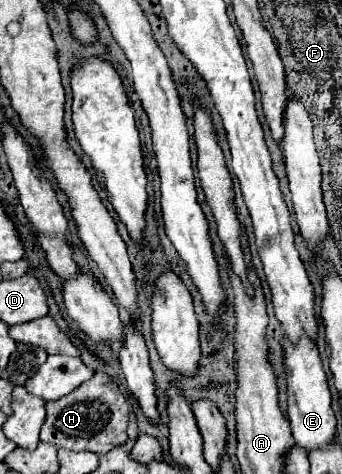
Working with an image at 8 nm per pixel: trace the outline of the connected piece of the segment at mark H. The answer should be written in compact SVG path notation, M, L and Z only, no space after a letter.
M96 372L92 380L82 382L68 396L62 396L54 402L46 402L46 422L40 430L40 440L56 448L108 454L112 448L122 446L128 438L128 412L130 404L118 390L118 386L104 372Z

